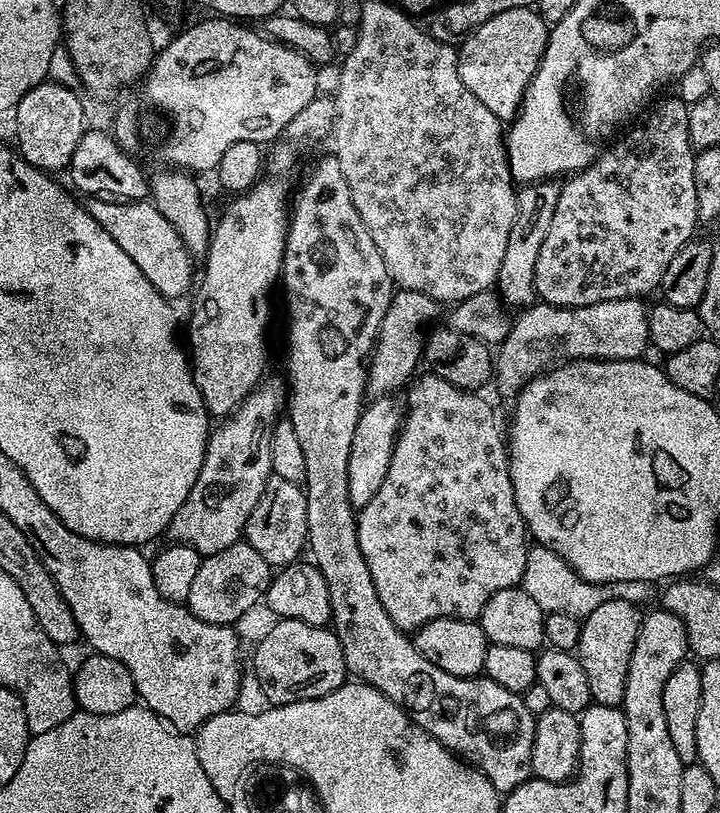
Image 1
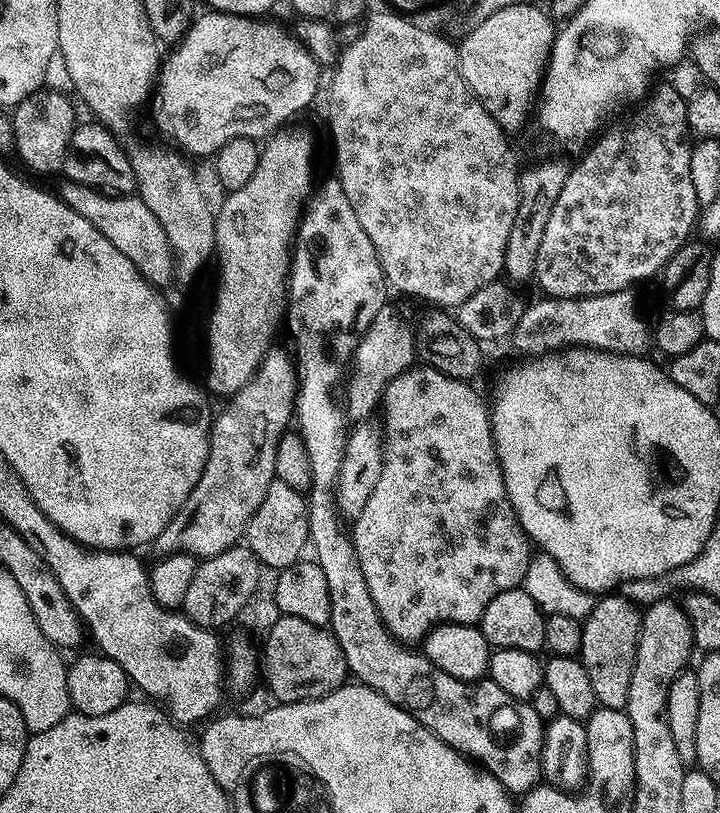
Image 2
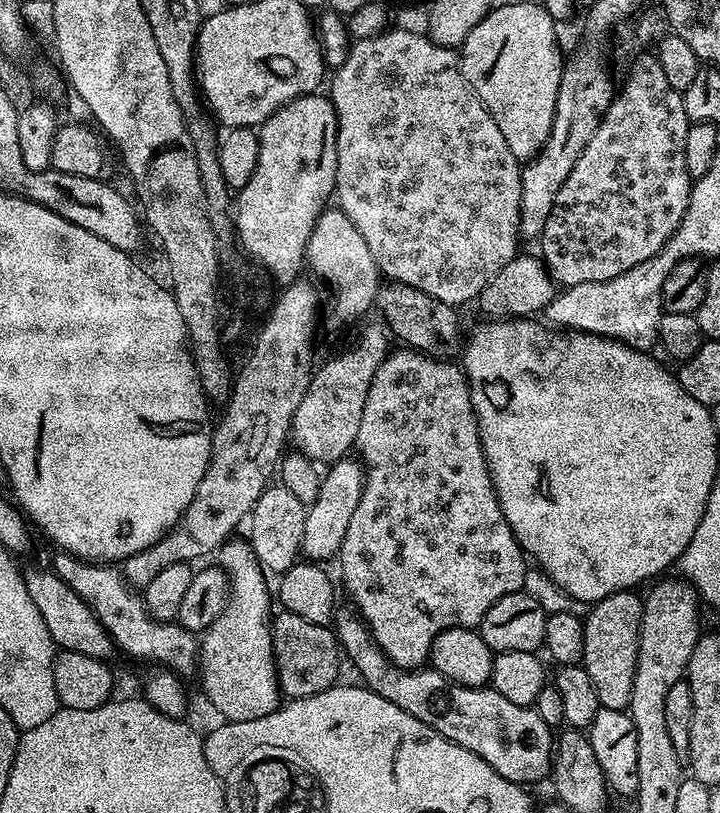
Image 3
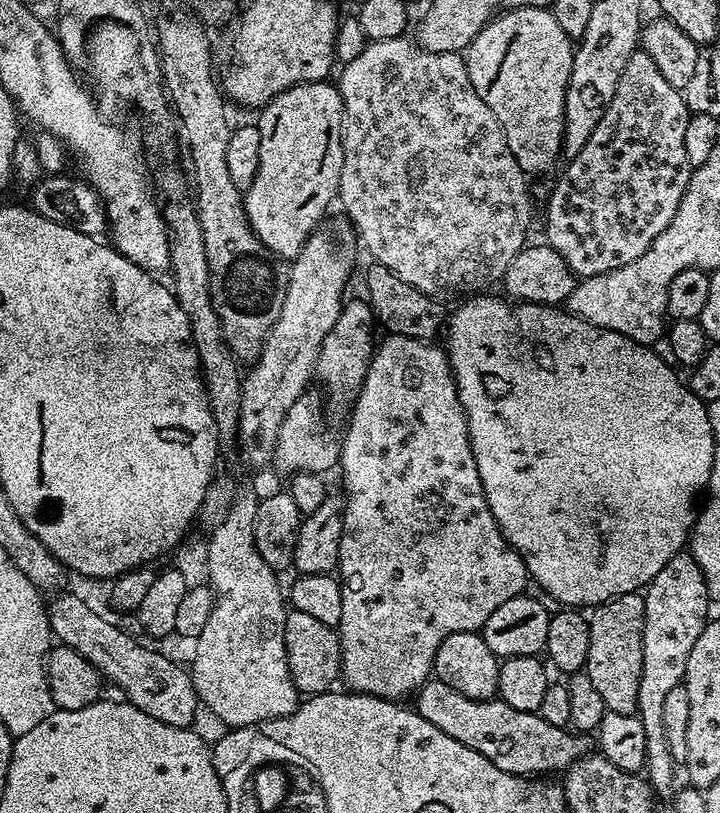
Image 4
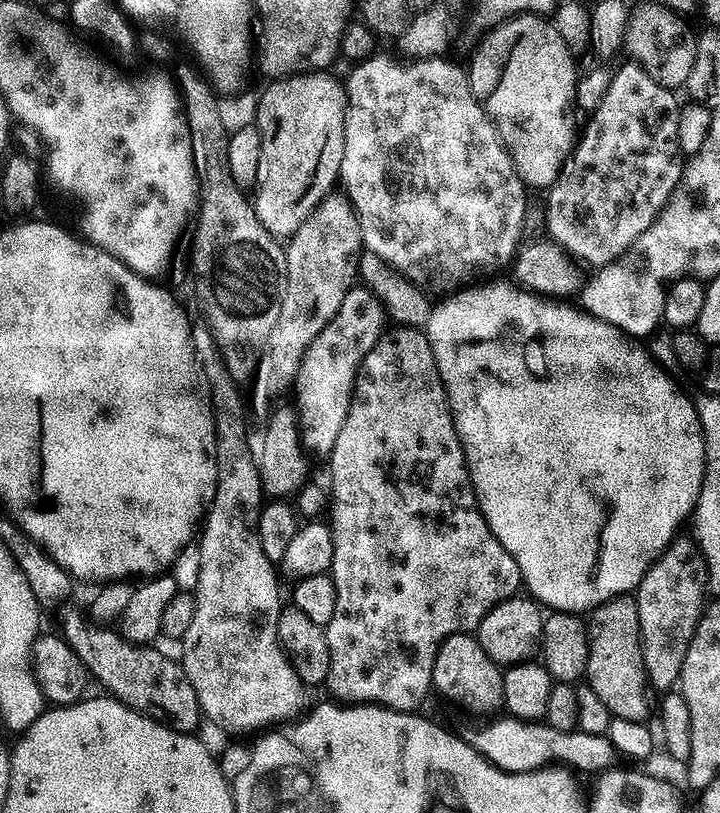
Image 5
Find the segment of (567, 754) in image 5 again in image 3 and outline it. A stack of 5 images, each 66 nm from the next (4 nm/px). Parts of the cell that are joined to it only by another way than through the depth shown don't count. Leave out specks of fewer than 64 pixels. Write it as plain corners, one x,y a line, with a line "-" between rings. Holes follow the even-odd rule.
341,607
337,611
334,631
339,639
343,655
347,659
348,656
352,659
357,674
364,679
361,680
363,687
394,702
402,710
406,710
406,714
426,722
426,726
438,730
438,734
450,738
450,742
478,754
478,758
485,760
494,770
498,770
498,774
502,774
502,778
506,778
510,782
533,786
532,784
538,783
539,780
547,781
549,779
554,763
554,732
546,722
542,722
542,718
538,718
535,707
514,706
514,702
502,698
502,694
498,694
491,686
467,688
456,684
453,680
446,679
442,673
437,672
431,666
415,670
397,668
378,646
378,642
372,637
372,631
368,629
360,613
351,607
348,608

